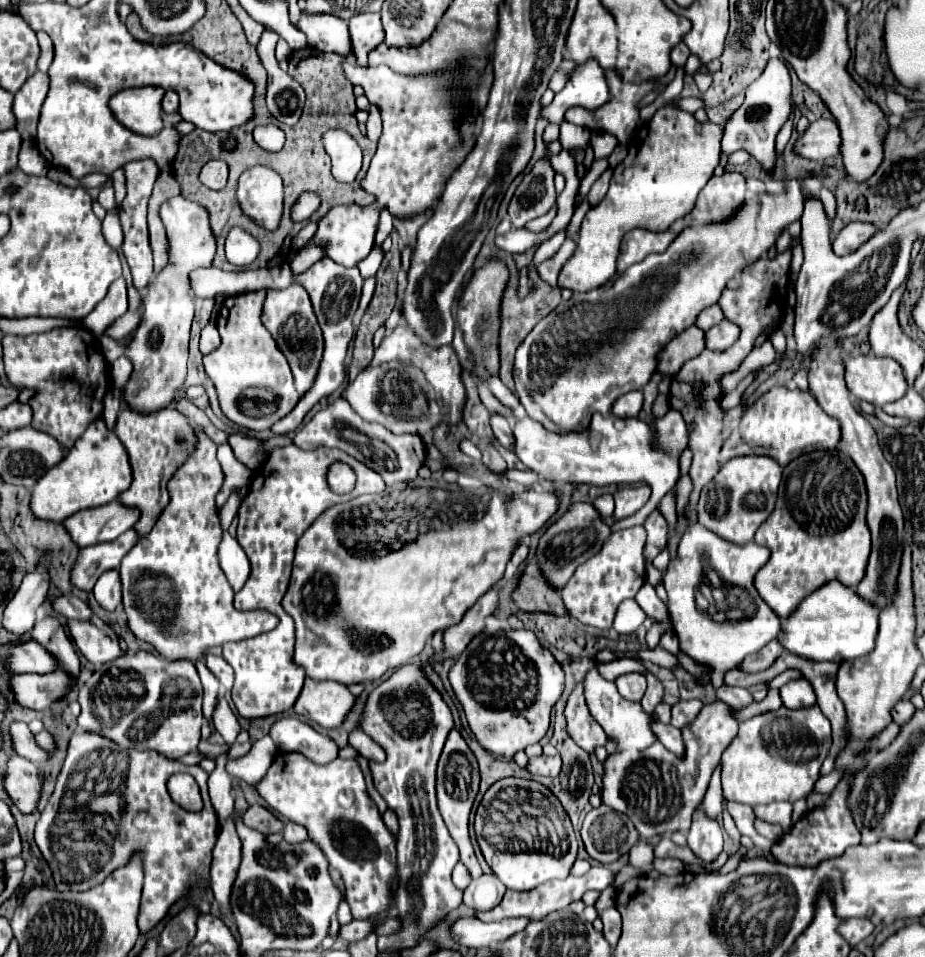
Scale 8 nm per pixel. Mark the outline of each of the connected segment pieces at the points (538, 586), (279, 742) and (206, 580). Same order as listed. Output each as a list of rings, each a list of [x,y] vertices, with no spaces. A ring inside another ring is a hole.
[[[528,563],[520,573],[518,585],[512,593],[512,601],[522,611],[544,611],[544,613],[554,611],[554,615],[566,615],[560,591],[552,589],[544,581],[536,563]]]
[[[296,717],[276,719],[270,729],[270,737],[280,751],[298,751],[320,765],[338,757],[338,745],[330,737],[320,735],[308,723],[302,723]]]
[[[192,423],[192,427],[198,443],[196,449],[188,455],[186,463],[178,467],[178,471],[168,481],[170,503],[162,509],[162,515],[158,517],[158,523],[152,527],[152,531],[132,547],[132,551],[122,559],[120,565],[128,627],[138,639],[154,645],[156,651],[168,659],[198,659],[208,647],[250,639],[268,633],[278,625],[278,617],[272,613],[260,611],[254,615],[244,615],[232,605],[234,591],[226,581],[216,555],[218,543],[222,539],[222,529],[214,497],[224,481],[220,463],[216,459],[218,445],[202,431],[200,425]],[[204,553],[208,553],[206,563]],[[144,573],[166,575],[174,583],[176,613],[172,617],[154,621],[138,611],[140,599],[138,595],[134,595],[134,581]]]

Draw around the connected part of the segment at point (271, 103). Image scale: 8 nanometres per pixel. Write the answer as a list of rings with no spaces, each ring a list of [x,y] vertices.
[[[266,29],[256,45],[262,65],[268,73],[266,107],[280,123],[296,125],[304,107],[304,89],[286,71],[278,67],[278,61],[274,57],[274,47],[278,39],[278,33]]]

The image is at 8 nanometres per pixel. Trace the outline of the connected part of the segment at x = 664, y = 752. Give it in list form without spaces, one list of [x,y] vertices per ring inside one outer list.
[[[714,701],[704,705],[696,721],[682,729],[684,745],[686,745],[684,759],[678,759],[662,743],[654,743],[644,751],[620,751],[612,755],[602,747],[596,749],[598,761],[600,763],[606,761],[602,803],[618,813],[620,811],[626,813],[640,833],[638,843],[630,849],[628,863],[632,867],[638,867],[644,873],[652,871],[654,845],[646,841],[648,837],[668,831],[686,831],[690,827],[692,813],[698,809],[698,805],[704,799],[710,777],[720,763],[720,755],[728,747],[728,743],[736,737],[736,733],[738,733],[738,721],[734,719],[734,709],[728,703]]]

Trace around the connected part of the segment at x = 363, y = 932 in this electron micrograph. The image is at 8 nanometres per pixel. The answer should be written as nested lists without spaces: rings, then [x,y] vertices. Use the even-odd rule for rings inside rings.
[[[350,921],[346,925],[340,925],[340,931],[338,931],[338,939],[346,939],[346,941],[358,941],[358,939],[364,939],[372,929],[372,923],[370,921]]]

